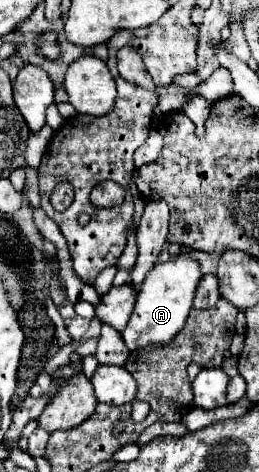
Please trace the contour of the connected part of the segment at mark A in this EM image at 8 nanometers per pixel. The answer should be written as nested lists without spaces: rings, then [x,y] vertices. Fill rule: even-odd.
[[[188,255],[170,257],[170,261],[156,265],[146,275],[146,281],[142,283],[136,297],[134,313],[130,315],[130,321],[122,331],[122,339],[130,351],[152,345],[152,343],[168,345],[174,339],[174,335],[184,327],[186,317],[192,309],[192,299],[194,299],[200,277],[202,277],[200,265]]]

